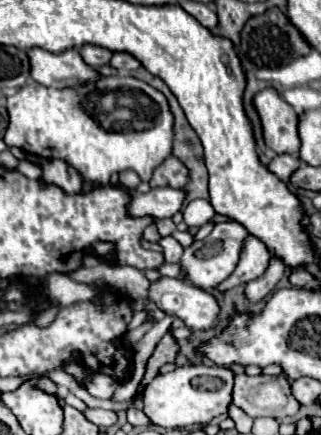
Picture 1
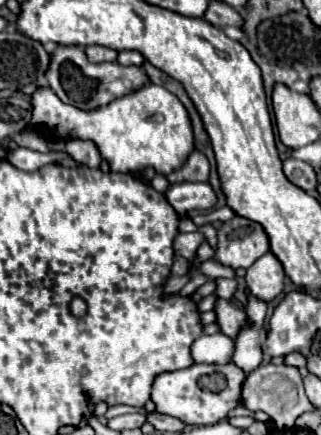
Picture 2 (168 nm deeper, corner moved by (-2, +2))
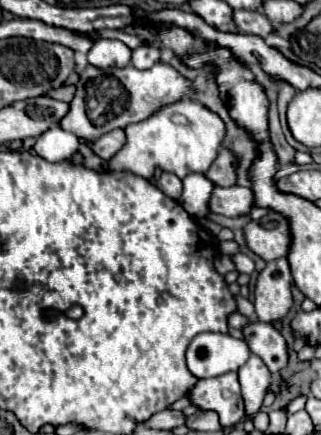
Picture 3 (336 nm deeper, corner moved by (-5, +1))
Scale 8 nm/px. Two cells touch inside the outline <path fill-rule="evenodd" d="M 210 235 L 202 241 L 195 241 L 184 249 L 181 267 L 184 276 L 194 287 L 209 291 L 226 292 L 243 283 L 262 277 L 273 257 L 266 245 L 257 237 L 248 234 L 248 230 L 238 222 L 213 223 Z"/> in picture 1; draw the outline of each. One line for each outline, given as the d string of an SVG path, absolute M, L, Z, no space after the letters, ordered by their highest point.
M238 222L213 223L214 228L210 235L202 241L195 241L184 249L181 257L181 267L184 276L194 287L214 291L220 283L224 282L230 274L236 270L240 260L246 239L249 237L248 230Z
M249 235L242 254L240 254L236 270L230 274L230 277L227 277L224 282L218 285L216 291L221 294L226 292L226 290L232 289L232 287L234 288L238 285L243 285L243 283L259 279L265 273L272 257L270 251L268 251L266 245L260 239Z

